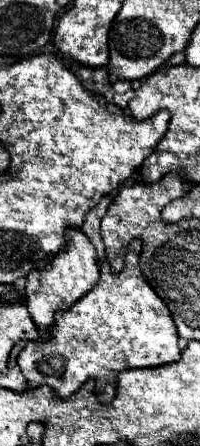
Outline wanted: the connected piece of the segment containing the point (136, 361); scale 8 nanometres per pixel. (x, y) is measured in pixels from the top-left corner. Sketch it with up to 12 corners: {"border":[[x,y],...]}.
{"border":[[119,275],[55,313],[17,365],[65,399],[89,379],[181,359],[175,323],[141,275]]}

